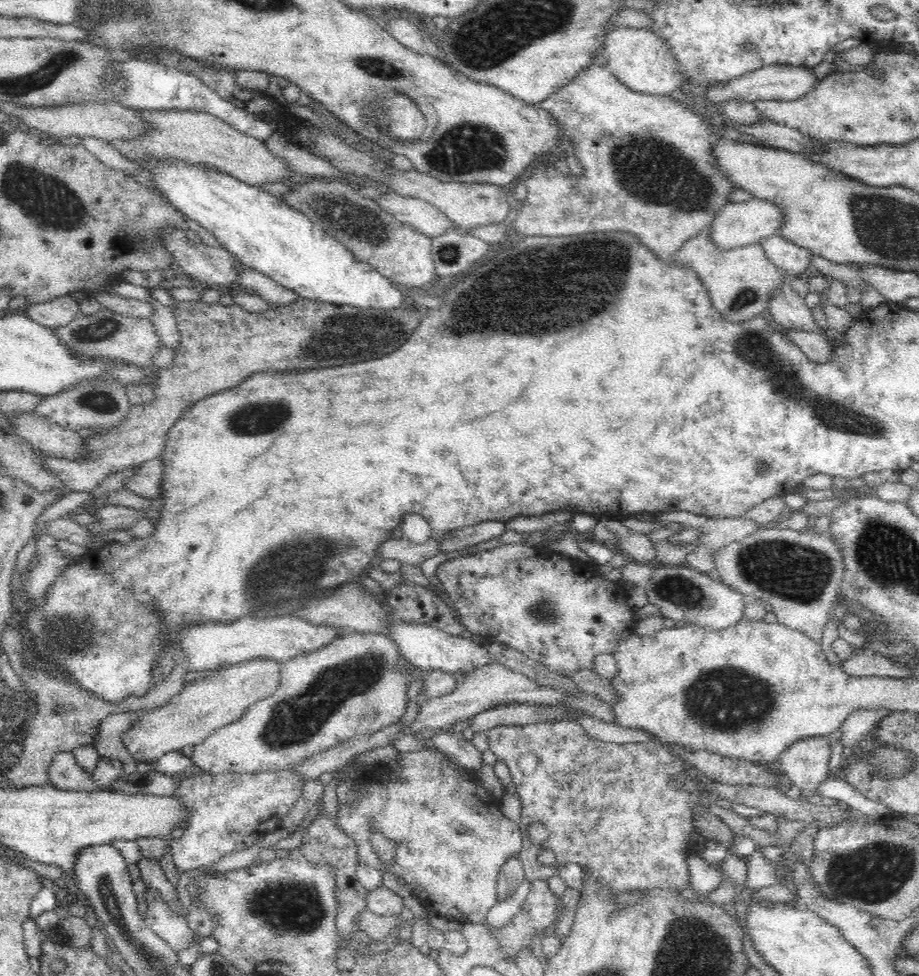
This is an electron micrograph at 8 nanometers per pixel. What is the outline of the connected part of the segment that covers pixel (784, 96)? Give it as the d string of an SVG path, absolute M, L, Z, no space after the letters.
M790 64L772 65L758 68L754 72L746 72L746 75L734 78L727 83L708 87L704 95L709 104L736 100L736 98L743 98L750 102L754 102L754 100L802 100L803 96L810 94L811 90L815 89L818 84L820 81L814 72L806 67Z

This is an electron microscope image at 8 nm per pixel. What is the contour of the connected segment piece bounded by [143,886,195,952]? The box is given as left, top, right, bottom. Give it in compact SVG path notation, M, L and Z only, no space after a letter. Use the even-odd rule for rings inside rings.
M146 886L145 889L147 890L143 899L146 902L144 905L146 914L143 918L145 925L176 952L190 948L195 935L188 927L186 917L172 912L158 889L150 886Z

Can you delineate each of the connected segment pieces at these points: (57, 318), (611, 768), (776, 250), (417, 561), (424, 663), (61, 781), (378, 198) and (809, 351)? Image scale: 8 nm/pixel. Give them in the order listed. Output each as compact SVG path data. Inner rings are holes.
M70 294L58 296L48 302L28 305L20 312L51 329L60 328L82 314L80 304Z
M562 719L559 721L542 721L534 724L523 725L500 725L490 728L486 732L487 740L489 742L489 749L496 755L497 760L503 762L509 769L512 780L512 790L521 800L521 817L519 820L519 827L523 834L523 847L519 852L519 859L522 861L525 878L530 883L534 880L550 880L552 876L558 876L558 870L564 868L564 864L573 862L581 866L583 870L589 870L594 880L597 880L601 886L605 886L606 890L613 890L613 892L634 892L638 890L648 890L648 888L671 888L671 890L684 890L684 888L691 888L690 886L690 871L688 871L688 858L694 855L692 848L692 832L696 831L694 827L694 808L700 802L700 796L706 795L702 791L688 791L684 787L672 784L674 776L680 775L685 770L685 762L678 758L673 752L669 751L667 746L660 742L632 742L626 744L616 744L615 742L606 742L592 738L580 723L572 721L572 719ZM542 823L546 830L548 830L548 840L542 846L536 846L528 842L526 830L528 824ZM542 850L552 850L556 854L556 862L552 864L543 864L538 860Z
M782 235L770 236L760 242L766 251L766 257L772 264L782 269L790 277L804 277L812 271L812 253L794 242L784 239Z
M404 537L401 539L385 540L377 549L377 557L384 560L398 560L402 565L420 567L428 560L440 553L440 542L430 538L423 544L416 544Z
M396 619L390 624L388 637L396 643L401 658L410 662L414 668L422 668L423 671L441 670L452 674L462 672L468 675L478 667L496 662L490 658L483 644L476 645L467 635L460 637L448 635L426 624L409 624L402 619Z
M62 751L54 755L48 773L48 783L54 788L65 791L93 791L94 777L88 776L76 761L72 751Z
M394 191L372 194L375 201L396 220L412 225L422 234L434 238L450 229L461 231L439 208L414 197L404 197Z
M788 329L786 335L801 348L801 351L809 357L809 360L812 362L816 364L826 364L826 362L830 362L834 344L826 339L825 334Z

